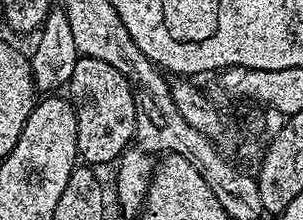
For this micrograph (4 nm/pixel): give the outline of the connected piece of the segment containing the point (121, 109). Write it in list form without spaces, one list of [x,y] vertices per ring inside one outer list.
[[[80,56],[65,90],[77,116],[79,158],[93,168],[100,168],[106,162],[114,163],[122,158],[123,151],[132,145],[135,137],[133,92],[125,76],[121,76],[117,68],[105,64],[105,60]]]

